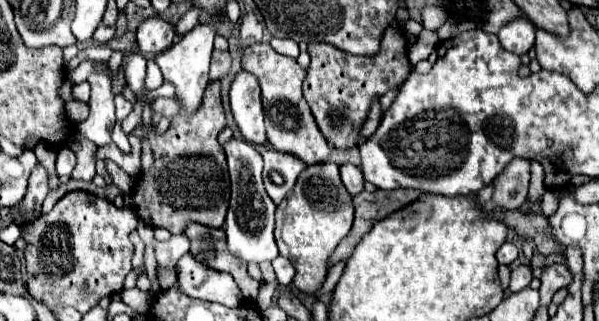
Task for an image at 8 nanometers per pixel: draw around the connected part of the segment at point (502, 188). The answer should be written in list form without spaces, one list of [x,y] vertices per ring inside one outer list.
[[[514,160],[498,178],[494,180],[494,194],[492,202],[498,208],[516,210],[526,202],[530,182],[530,162],[528,160]]]

